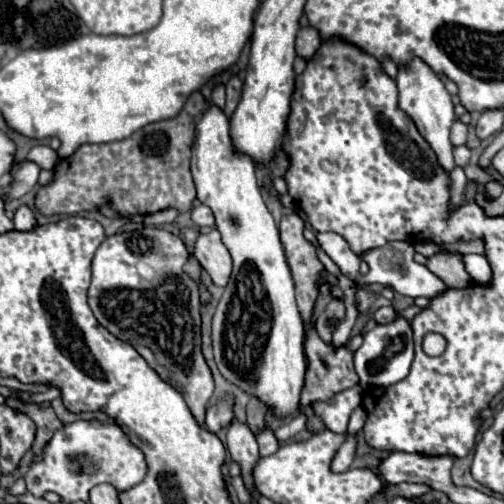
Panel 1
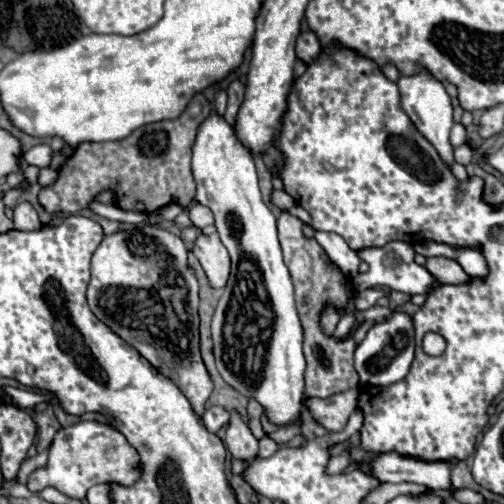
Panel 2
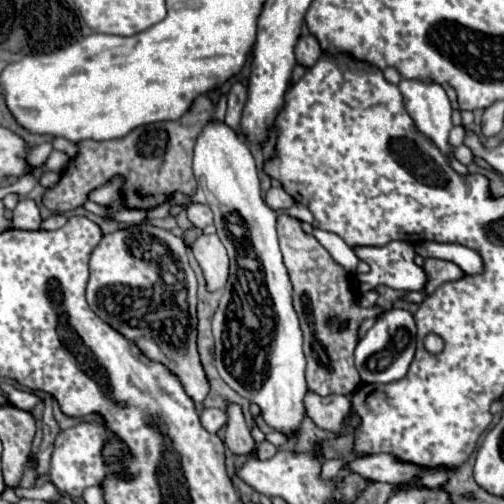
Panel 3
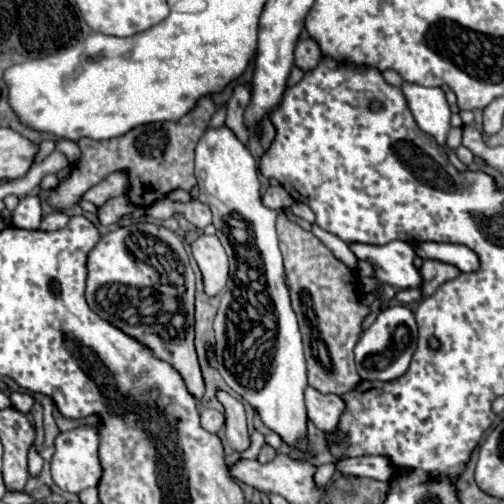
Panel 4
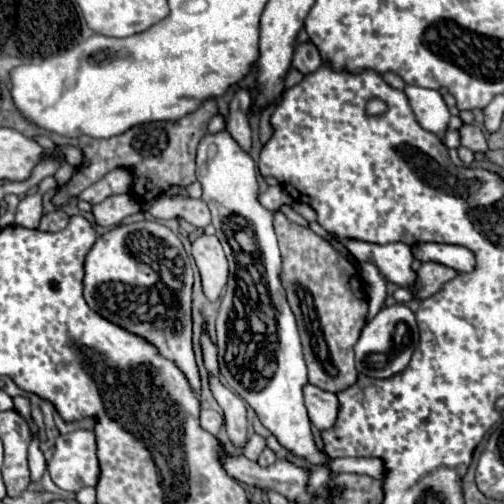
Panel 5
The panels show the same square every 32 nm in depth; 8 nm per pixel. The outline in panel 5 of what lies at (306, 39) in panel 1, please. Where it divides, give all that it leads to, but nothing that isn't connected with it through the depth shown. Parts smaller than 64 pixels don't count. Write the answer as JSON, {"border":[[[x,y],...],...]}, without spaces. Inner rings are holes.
{"border":[[[300,44],[294,52],[294,60],[292,60],[292,66],[296,70],[300,70],[302,74],[312,74],[316,72],[320,66],[322,66],[322,58],[316,50],[314,44]]]}

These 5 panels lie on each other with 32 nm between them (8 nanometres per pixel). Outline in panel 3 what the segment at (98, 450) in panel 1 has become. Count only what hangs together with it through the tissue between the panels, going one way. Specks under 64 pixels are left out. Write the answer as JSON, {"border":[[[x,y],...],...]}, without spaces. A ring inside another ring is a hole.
{"border":[[[78,424],[70,430],[64,430],[56,436],[54,442],[54,452],[50,460],[50,482],[60,488],[62,492],[68,492],[72,496],[80,496],[86,488],[98,486],[108,472],[122,470],[122,464],[116,466],[106,466],[104,458],[100,454],[104,440],[108,438],[108,432],[104,426],[98,424]]]}

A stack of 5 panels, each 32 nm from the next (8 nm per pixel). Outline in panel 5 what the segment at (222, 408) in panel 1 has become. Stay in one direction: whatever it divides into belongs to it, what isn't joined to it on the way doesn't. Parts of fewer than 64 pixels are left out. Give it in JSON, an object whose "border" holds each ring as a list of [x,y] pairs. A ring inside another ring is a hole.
{"border":[[[202,410],[202,414],[200,414],[200,426],[202,426],[204,430],[208,430],[210,434],[216,436],[216,434],[220,432],[222,424],[224,424],[222,414],[218,414],[216,410]]]}

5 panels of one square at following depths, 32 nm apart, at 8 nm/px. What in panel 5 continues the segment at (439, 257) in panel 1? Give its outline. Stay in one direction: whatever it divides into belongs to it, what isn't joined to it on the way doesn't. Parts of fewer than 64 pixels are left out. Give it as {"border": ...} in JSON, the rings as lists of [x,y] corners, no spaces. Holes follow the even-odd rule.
{"border":[[[422,264],[418,274],[416,274],[416,282],[412,284],[412,294],[418,300],[424,300],[432,294],[436,294],[446,282],[450,282],[458,272],[452,268],[444,268],[442,264]]]}

